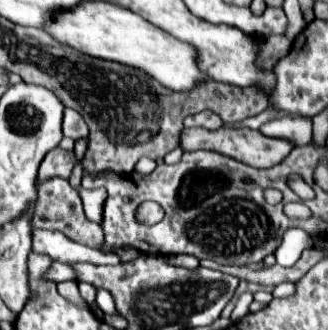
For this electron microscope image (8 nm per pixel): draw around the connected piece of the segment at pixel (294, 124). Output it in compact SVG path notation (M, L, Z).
M303 117L275 119L275 121L265 123L259 131L267 137L283 137L283 139L295 141L297 145L303 145L303 143L311 141L311 121L303 119Z

